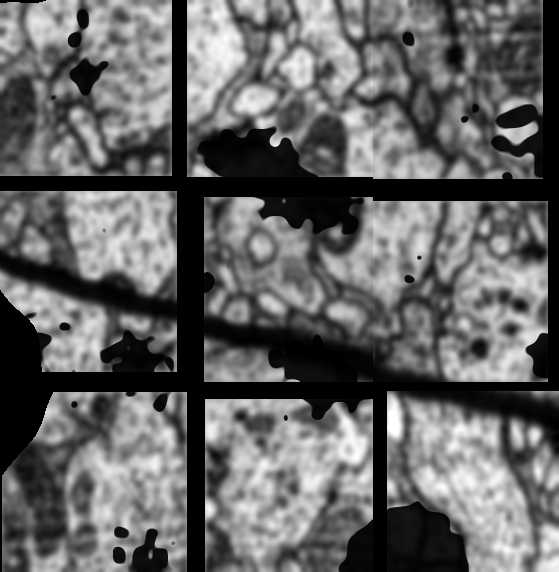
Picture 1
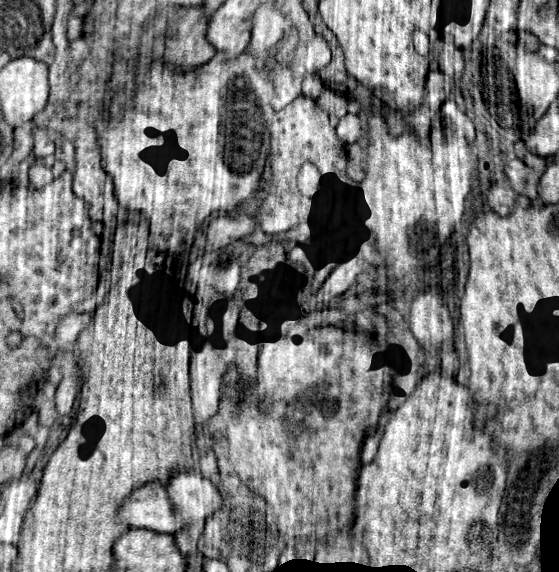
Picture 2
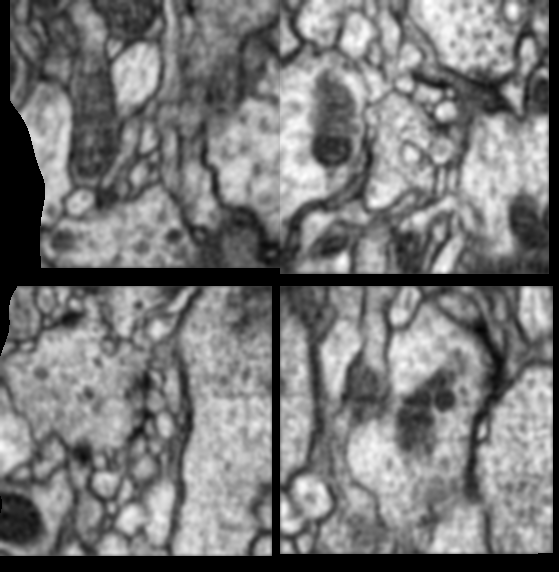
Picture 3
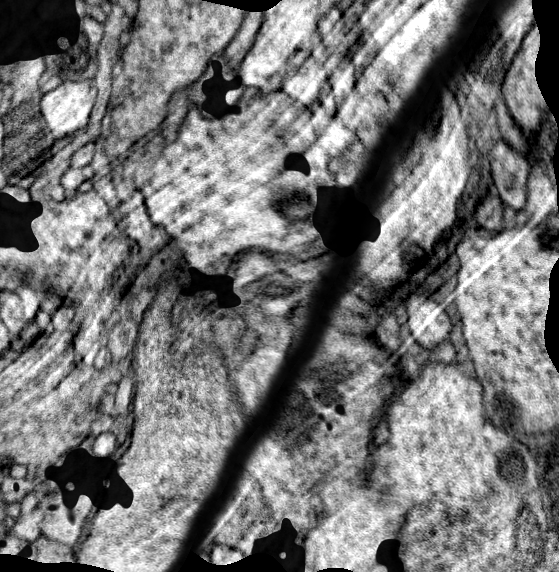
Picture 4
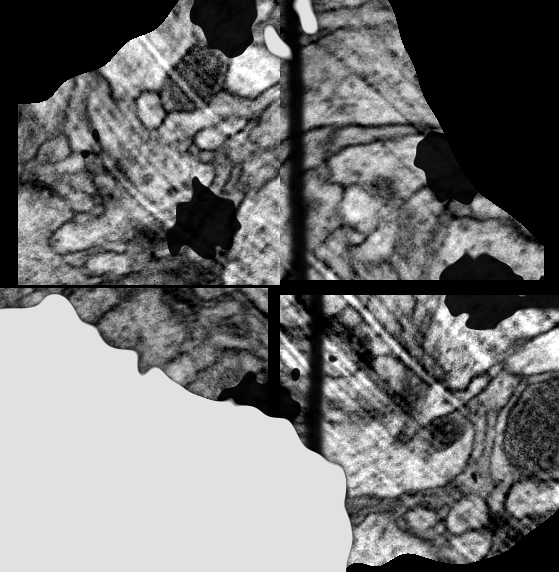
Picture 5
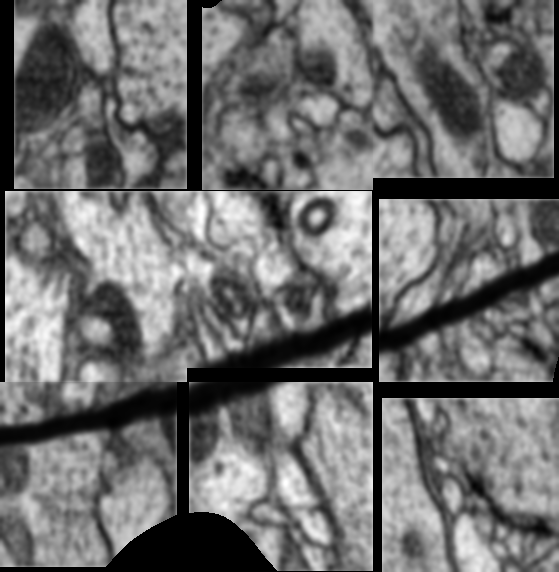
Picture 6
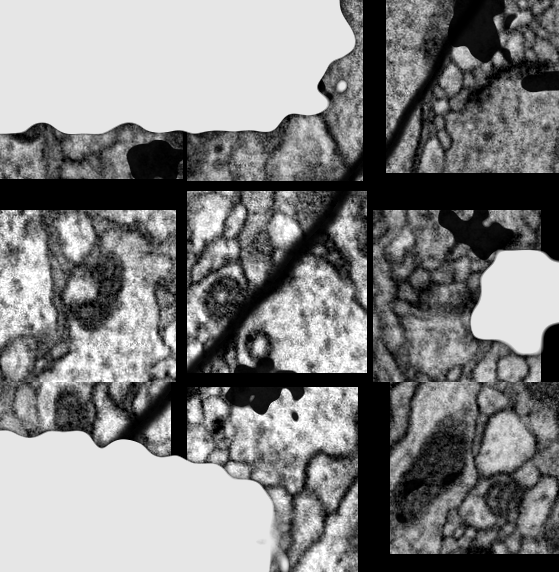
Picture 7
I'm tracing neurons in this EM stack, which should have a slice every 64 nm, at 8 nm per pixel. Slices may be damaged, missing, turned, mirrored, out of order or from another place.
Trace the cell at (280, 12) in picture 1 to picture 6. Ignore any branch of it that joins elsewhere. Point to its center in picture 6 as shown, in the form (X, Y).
(269, 67)

